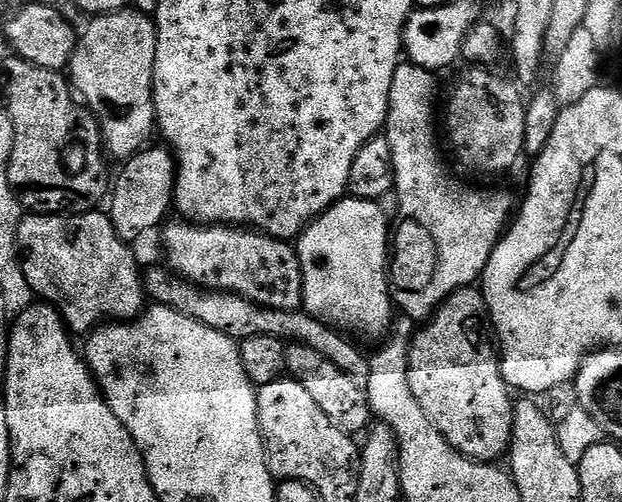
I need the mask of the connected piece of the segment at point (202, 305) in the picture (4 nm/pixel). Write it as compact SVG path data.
M164 266L153 267L146 270L143 275L145 294L154 304L170 307L227 337L238 341L247 337L275 337L283 339L293 345L315 349L324 359L331 361L340 371L347 373L351 381L359 386L368 388L369 385L369 360L368 354L364 355L356 347L352 338L346 337L335 327L328 327L323 320L309 315L303 309L284 311L263 307L259 303L252 303L242 295L233 295L229 291L206 291L203 287L196 287L179 275L170 273Z

